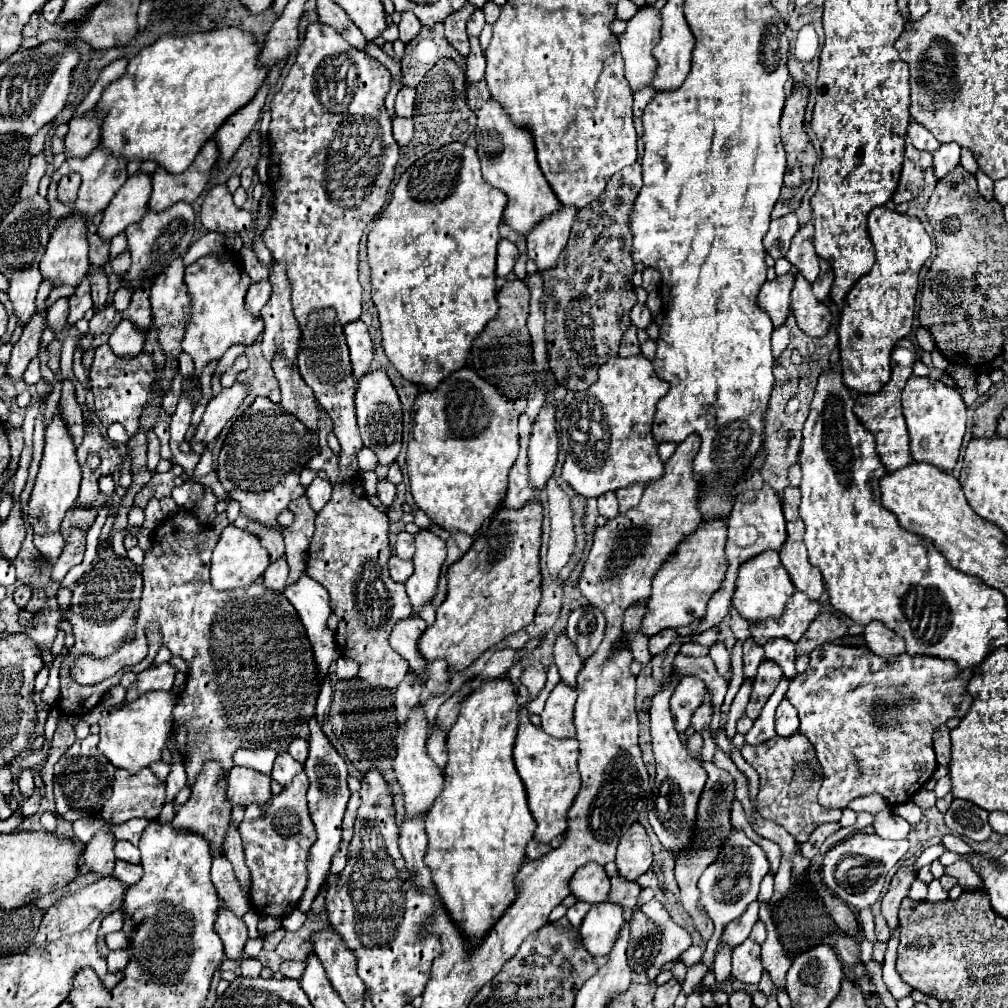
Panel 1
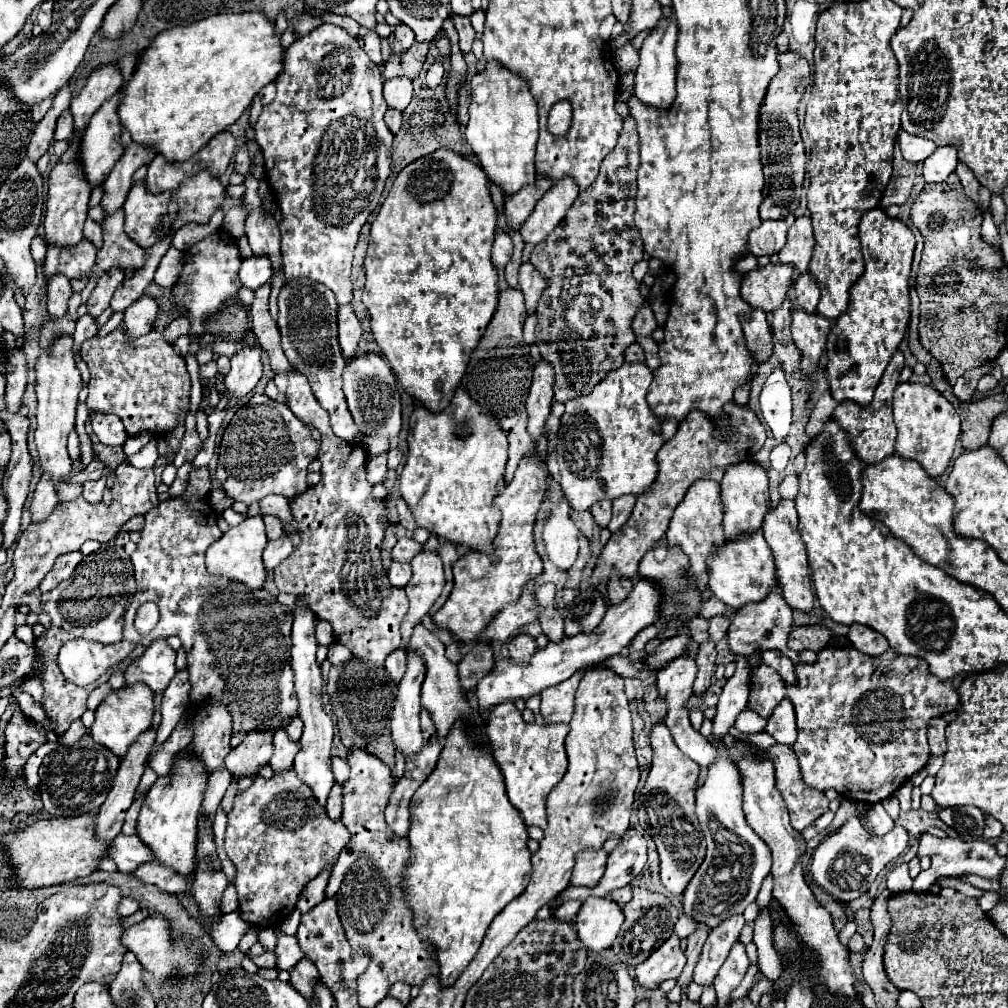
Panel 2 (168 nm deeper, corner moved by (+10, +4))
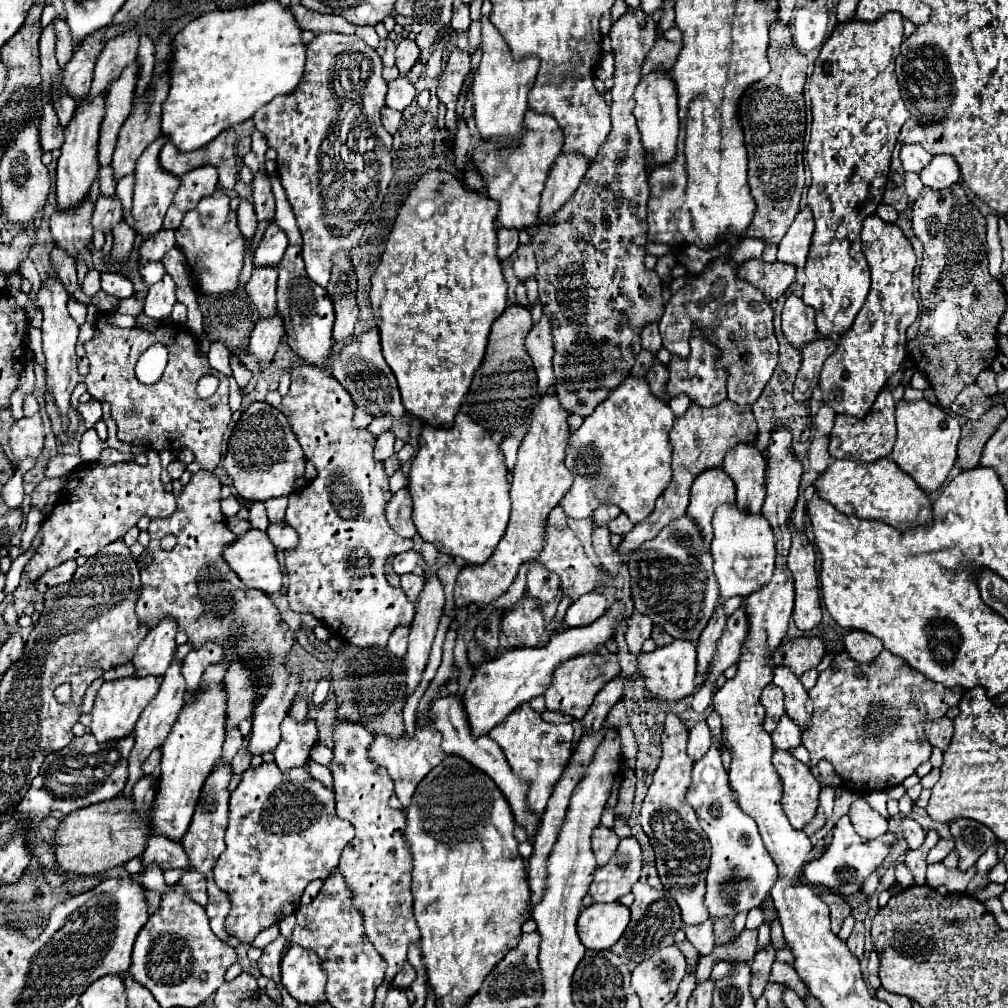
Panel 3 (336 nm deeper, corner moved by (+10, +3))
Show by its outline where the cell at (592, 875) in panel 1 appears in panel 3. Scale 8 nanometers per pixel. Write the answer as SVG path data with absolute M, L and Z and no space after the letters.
M598 825L592 833L592 849L594 849L594 855L596 855L596 863L598 865L604 865L610 855L616 851L618 847L618 835L610 829L610 827L604 827L604 825Z

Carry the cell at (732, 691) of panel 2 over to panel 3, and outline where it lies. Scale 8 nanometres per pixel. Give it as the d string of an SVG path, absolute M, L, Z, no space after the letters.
M712 745L710 751L694 763L692 787L686 793L686 801L696 811L698 823L706 831L712 847L706 885L706 907L710 909L710 917L734 917L742 911L760 907L778 877L776 865L762 843L754 819L738 809L738 801L728 785L728 773L724 771L720 749L716 745Z

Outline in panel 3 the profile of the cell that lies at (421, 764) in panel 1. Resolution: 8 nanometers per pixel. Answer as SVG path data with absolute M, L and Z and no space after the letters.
M436 575L426 579L426 585L420 593L420 601L416 605L416 615L410 629L408 653L406 653L406 681L408 681L408 697L414 693L424 667L428 663L430 647L436 635L436 627L444 609L444 591L442 583Z

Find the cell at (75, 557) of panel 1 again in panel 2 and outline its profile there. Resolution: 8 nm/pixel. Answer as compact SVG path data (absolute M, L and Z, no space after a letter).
M72 552L72 554L60 556L60 558L56 560L52 572L48 572L48 574L44 576L44 580L42 580L42 584L40 584L40 590L42 590L42 592L48 592L48 590L52 590L56 584L60 584L62 580L66 580L66 578L72 574L72 570L80 564L80 560L82 560L82 554L80 554L80 552Z

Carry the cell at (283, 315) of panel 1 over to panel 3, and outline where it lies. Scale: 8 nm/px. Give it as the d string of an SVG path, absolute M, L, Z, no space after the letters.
M258 171L252 181L252 197L254 197L254 211L258 223L270 223L274 219L274 195L270 189L270 177L264 171Z

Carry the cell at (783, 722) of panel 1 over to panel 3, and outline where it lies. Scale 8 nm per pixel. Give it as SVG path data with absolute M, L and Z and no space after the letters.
M784 715L776 725L776 729L772 731L772 743L776 749L784 749L784 751L796 749L802 743L802 731L794 721L790 721L788 715Z

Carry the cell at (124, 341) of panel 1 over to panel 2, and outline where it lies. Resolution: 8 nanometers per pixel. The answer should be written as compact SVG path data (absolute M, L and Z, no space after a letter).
M144 294L140 300L136 300L130 308L124 310L124 320L122 320L124 334L130 338L144 336L146 332L152 330L156 314L158 314L156 300Z

